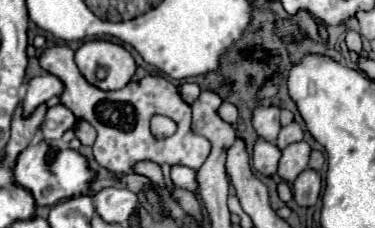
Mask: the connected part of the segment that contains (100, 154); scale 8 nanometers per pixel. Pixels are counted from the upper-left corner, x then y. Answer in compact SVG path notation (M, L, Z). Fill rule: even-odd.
M52 46L40 54L40 66L54 74L56 78L62 80L64 92L60 96L60 102L74 112L78 120L90 122L96 132L98 140L94 142L94 158L100 166L108 168L110 172L122 174L122 182L138 192L146 190L146 196L152 204L158 204L160 198L158 194L150 188L150 180L146 176L134 174L132 164L136 160L152 160L152 162L166 162L166 164L182 164L192 170L198 170L204 164L208 154L210 154L210 142L204 136L198 136L190 130L190 106L180 98L178 88L168 82L162 76L144 76L138 82L126 84L122 90L116 92L104 92L98 90L96 86L88 84L84 76L80 74L78 66L74 64L74 52L68 46ZM154 114L164 114L170 116L178 124L178 132L170 138L156 140L150 132L150 118Z

